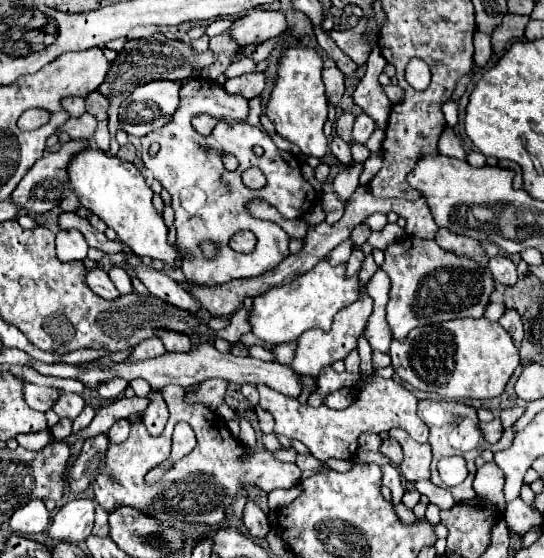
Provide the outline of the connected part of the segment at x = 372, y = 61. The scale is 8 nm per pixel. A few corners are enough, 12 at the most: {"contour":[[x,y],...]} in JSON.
{"contour":[[379,46],[367,60],[367,72],[353,102],[385,128],[391,102],[379,86],[385,68]]}

